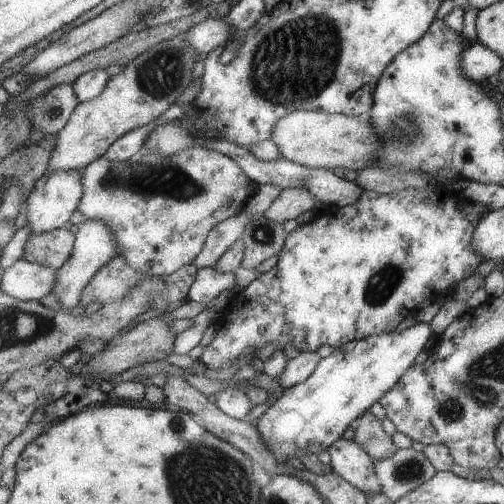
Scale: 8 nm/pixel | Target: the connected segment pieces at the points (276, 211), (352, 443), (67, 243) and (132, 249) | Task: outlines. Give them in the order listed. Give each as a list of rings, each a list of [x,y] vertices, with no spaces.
[[[289,188],[263,214],[273,223],[284,223],[299,218],[307,210],[316,211],[320,207],[317,199],[308,189]]]
[[[341,438],[327,452],[331,456],[333,471],[365,492],[369,501],[384,493],[375,460],[354,439]]]
[[[68,226],[39,235],[30,234],[22,258],[59,270],[74,254],[75,244],[76,234]]]
[[[197,144],[196,146],[185,148],[181,153],[175,155],[163,155],[145,150],[138,157],[125,161],[111,161],[105,155],[101,159],[94,161],[90,166],[87,166],[82,173],[81,180],[84,194],[78,211],[83,214],[84,219],[99,220],[106,223],[106,226],[113,232],[118,255],[132,268],[149,277],[165,277],[174,274],[183,266],[191,265],[204,250],[208,235],[213,231],[213,228],[216,228],[217,224],[239,215],[244,210],[249,197],[254,193],[256,188],[254,182],[249,179],[243,168],[231,156],[227,156],[227,154],[217,150],[209,149],[205,144]]]

